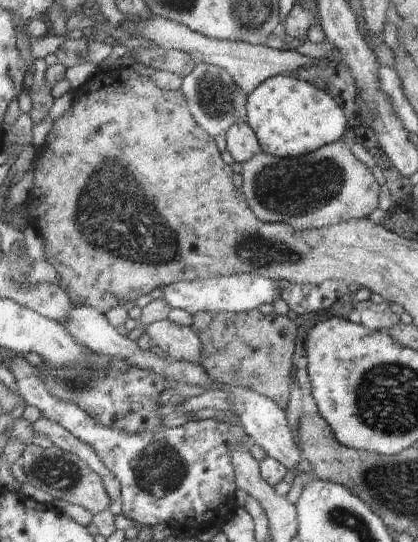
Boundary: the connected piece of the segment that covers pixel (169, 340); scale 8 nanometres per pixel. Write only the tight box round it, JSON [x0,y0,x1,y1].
[144,319,203,363]

